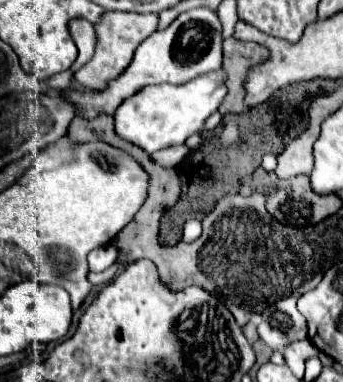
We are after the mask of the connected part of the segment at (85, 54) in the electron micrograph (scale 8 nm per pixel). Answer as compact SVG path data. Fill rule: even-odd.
M71 19L69 21L69 33L71 33L78 49L77 59L70 68L73 72L76 72L93 57L95 31L93 31L93 25L87 19Z

